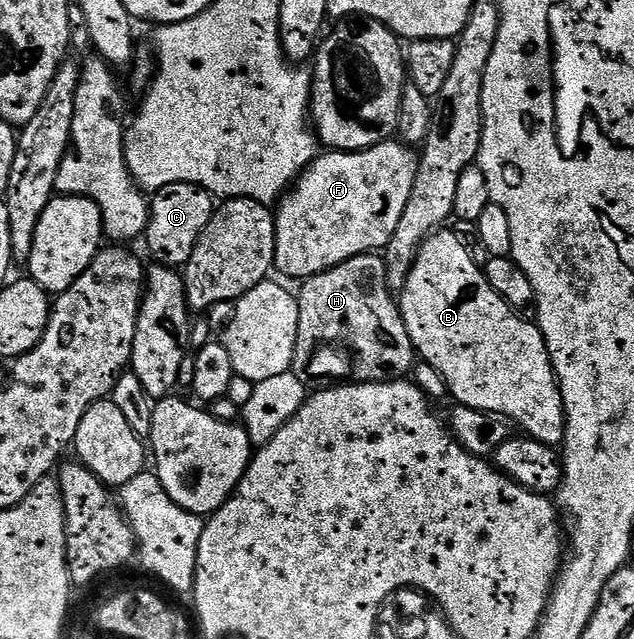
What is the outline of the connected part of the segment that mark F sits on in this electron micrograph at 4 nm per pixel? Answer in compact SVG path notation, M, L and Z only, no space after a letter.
M395 139L382 141L360 153L327 151L316 156L278 202L277 212L274 214L274 268L278 271L280 269L287 277L306 279L335 269L362 253L386 250L389 239L393 239L393 231L397 231L397 223L401 223L401 215L405 215L405 203L409 203L415 182L416 164L416 154L406 144Z

